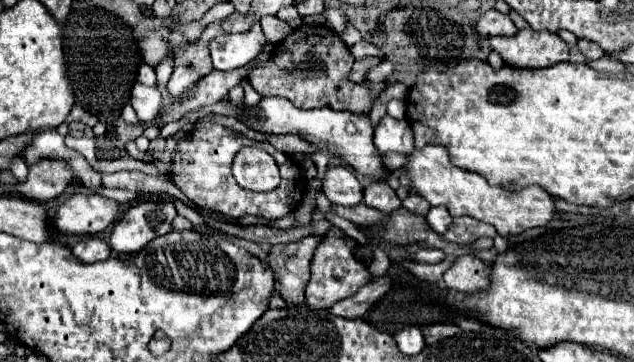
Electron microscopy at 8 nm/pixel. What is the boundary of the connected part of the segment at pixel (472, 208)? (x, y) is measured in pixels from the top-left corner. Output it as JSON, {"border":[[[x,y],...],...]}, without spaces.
{"border":[[[425,146],[423,150],[415,150],[409,156],[405,170],[411,180],[411,188],[415,188],[417,194],[421,194],[431,206],[445,206],[451,216],[471,216],[493,224],[501,236],[545,226],[557,212],[553,196],[541,186],[527,186],[521,192],[511,192],[503,186],[491,186],[483,176],[455,168],[449,162],[449,154],[443,146]]]}

